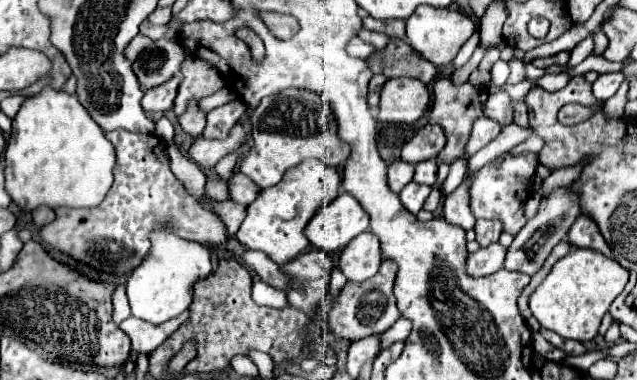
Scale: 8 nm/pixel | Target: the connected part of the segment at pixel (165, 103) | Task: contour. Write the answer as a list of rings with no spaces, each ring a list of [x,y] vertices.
[[[174,75],[166,83],[144,91],[144,97],[142,97],[144,111],[162,111],[164,113],[164,111],[172,109],[178,85],[180,85],[180,75]]]

